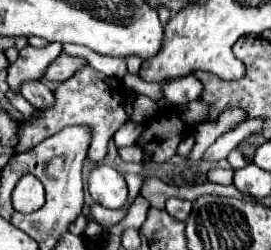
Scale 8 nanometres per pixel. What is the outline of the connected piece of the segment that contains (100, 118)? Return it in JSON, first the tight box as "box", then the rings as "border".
{"box":[16,66,128,162],"border":[[[86,66],[86,74],[82,74],[80,78],[74,76],[66,82],[62,82],[58,86],[58,90],[54,92],[56,96],[56,104],[50,110],[40,110],[36,114],[36,118],[26,120],[20,126],[18,132],[18,146],[16,152],[26,152],[32,150],[36,144],[40,144],[42,140],[46,140],[48,136],[56,134],[58,130],[62,130],[64,126],[72,126],[72,124],[86,124],[92,128],[92,144],[88,148],[88,158],[92,162],[98,162],[106,156],[106,146],[108,140],[112,138],[112,134],[128,120],[128,114],[124,110],[124,90],[122,90],[122,82],[116,78],[108,78],[102,72],[96,72],[92,66]]]}

